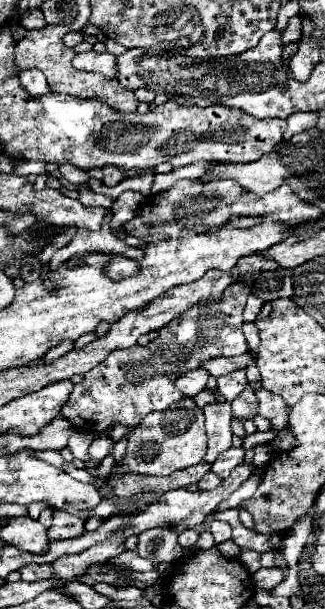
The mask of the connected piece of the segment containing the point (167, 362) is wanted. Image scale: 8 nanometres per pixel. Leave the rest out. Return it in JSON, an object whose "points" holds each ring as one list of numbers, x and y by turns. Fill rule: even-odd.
{"points":[[234,282,224,292,222,300,200,302,188,310,188,314,182,314,162,326,158,330,158,338,148,346,136,344,126,350,114,350,104,362,84,374,80,384,74,386,60,416,68,418,76,430,102,434,116,424,134,428,148,412,166,410,170,404,180,402,184,394,180,394,174,384,180,374,194,370,212,358,230,358,248,352,248,344,242,334,242,312,248,294,248,286]]}

